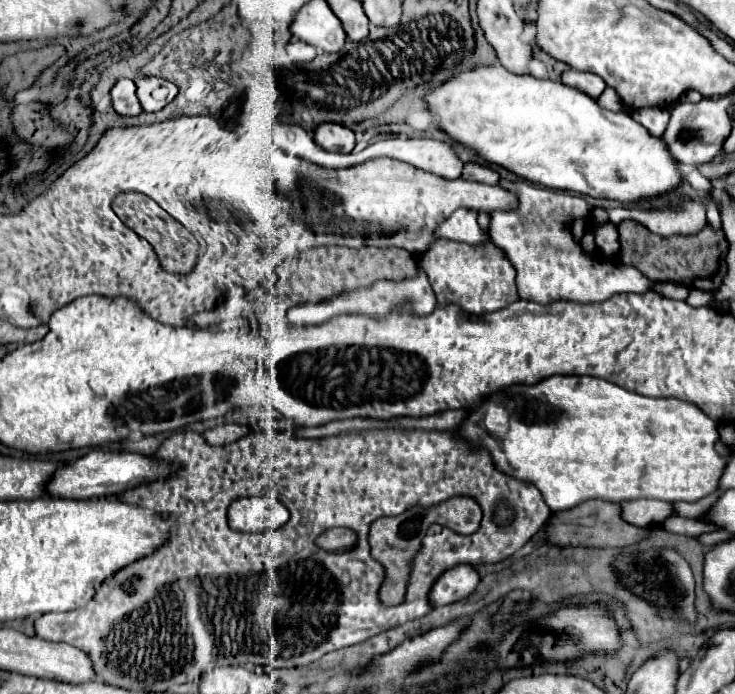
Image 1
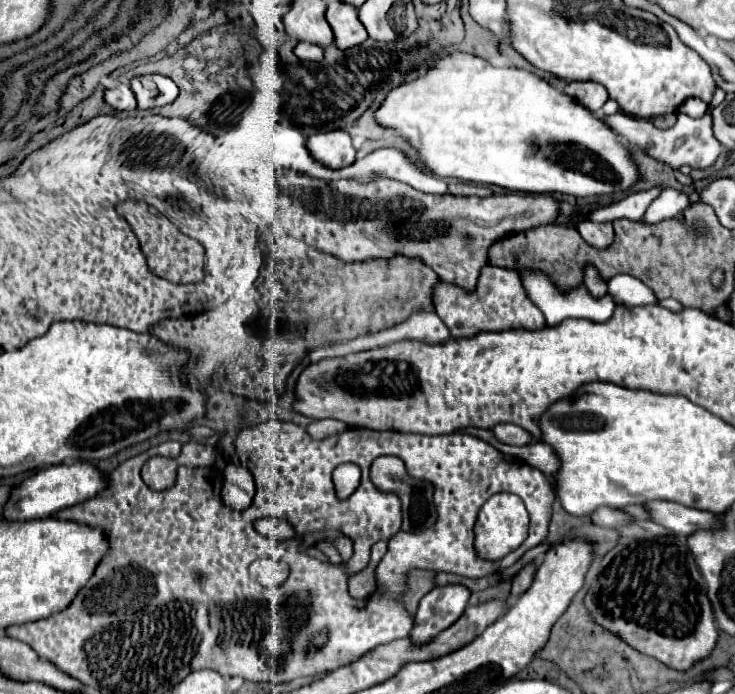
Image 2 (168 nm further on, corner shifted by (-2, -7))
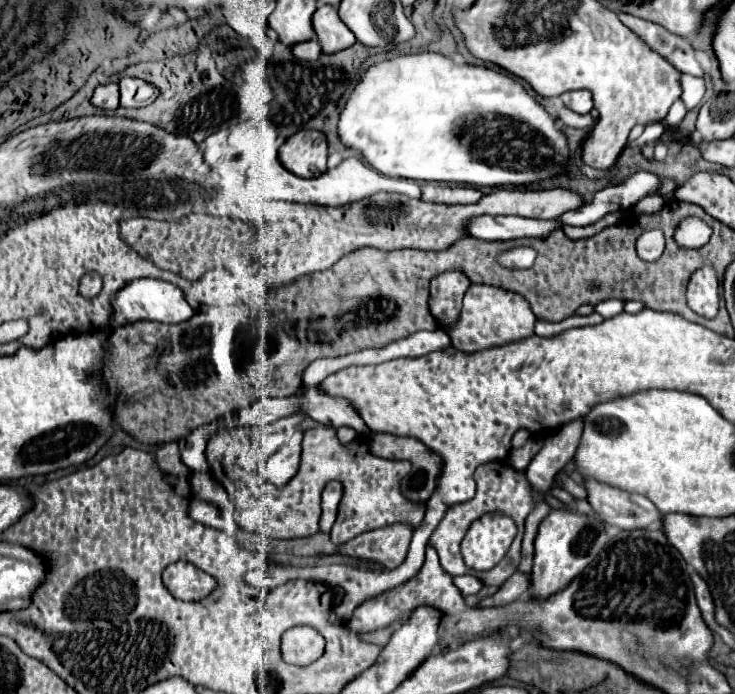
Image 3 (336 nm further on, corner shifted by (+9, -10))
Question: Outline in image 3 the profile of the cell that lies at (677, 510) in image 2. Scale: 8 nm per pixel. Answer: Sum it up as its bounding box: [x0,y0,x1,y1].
[585,481,663,529]

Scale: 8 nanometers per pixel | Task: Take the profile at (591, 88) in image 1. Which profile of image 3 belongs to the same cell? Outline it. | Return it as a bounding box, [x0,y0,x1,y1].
[561,91,593,113]

